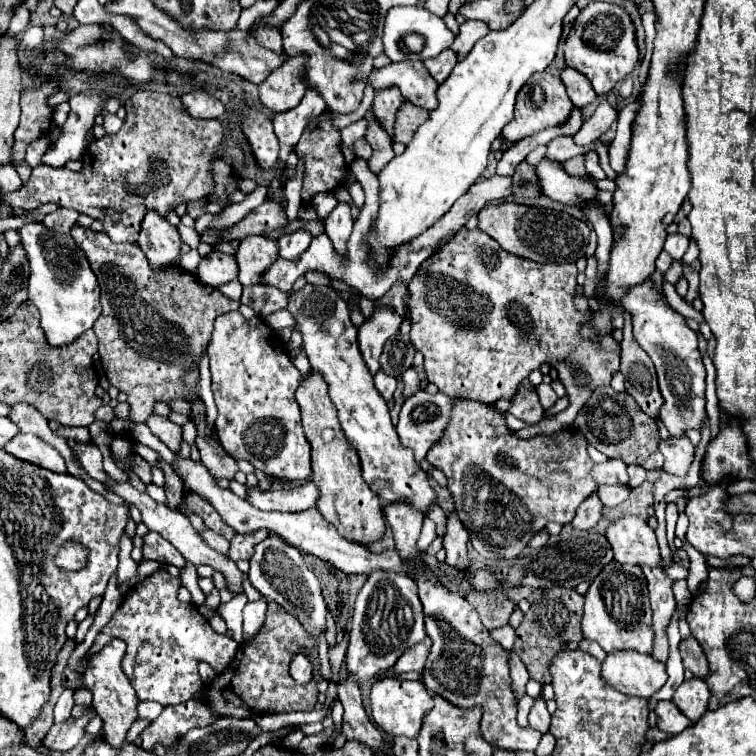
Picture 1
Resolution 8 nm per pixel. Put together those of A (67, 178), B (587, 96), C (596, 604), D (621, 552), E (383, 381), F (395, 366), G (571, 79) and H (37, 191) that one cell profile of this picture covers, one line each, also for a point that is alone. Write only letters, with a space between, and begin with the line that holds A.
A H
B G
C
D
E
F

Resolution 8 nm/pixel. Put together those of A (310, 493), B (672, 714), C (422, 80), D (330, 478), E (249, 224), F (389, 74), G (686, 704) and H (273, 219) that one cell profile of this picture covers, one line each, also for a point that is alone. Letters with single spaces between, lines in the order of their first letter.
A
B
C F
D
E H
G

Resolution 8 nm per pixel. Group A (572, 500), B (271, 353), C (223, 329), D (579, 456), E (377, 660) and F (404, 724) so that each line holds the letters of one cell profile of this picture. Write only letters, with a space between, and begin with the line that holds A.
A D
B C
E
F

